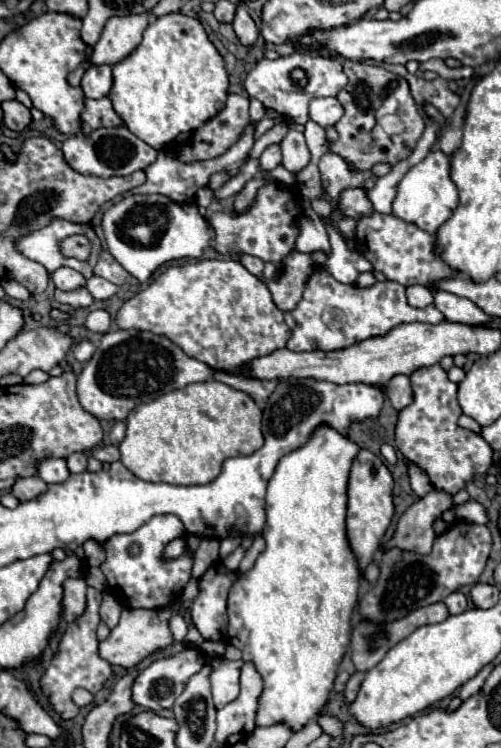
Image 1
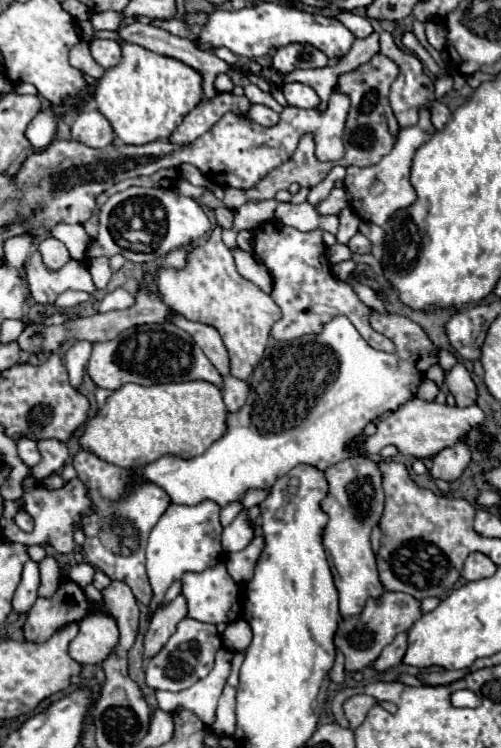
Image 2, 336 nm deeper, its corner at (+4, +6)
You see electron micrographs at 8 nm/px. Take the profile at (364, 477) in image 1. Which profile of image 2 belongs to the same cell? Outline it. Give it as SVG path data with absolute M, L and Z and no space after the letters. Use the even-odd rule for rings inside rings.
M366 455L344 459L324 473L330 489L322 501L322 507L328 513L328 525L324 529L322 543L332 563L334 581L340 595L340 613L342 617L350 617L364 609L368 597L380 597L380 593L384 593L376 571L376 559L370 547L370 531L378 525L384 511L382 475L378 465Z

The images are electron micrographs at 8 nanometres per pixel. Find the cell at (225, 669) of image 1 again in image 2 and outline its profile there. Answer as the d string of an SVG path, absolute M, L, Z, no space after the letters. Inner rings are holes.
M220 649L216 653L216 661L212 671L194 683L192 687L172 693L172 691L156 691L158 705L166 713L174 713L176 709L190 709L196 713L206 727L214 723L214 713L216 713L216 703L222 695L222 689L226 685L228 673L230 673L230 663L232 663L234 653L228 649Z

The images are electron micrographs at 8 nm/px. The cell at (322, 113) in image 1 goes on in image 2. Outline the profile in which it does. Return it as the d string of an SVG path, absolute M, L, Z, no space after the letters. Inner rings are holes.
M286 83L282 89L288 105L300 107L300 109L314 109L320 103L320 97L314 89L310 89L304 83Z

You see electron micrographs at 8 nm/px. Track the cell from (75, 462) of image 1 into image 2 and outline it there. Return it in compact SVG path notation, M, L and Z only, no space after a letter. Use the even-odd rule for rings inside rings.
M44 439L38 443L42 461L32 467L32 477L36 481L46 481L52 473L60 471L68 459L68 447L56 439Z

